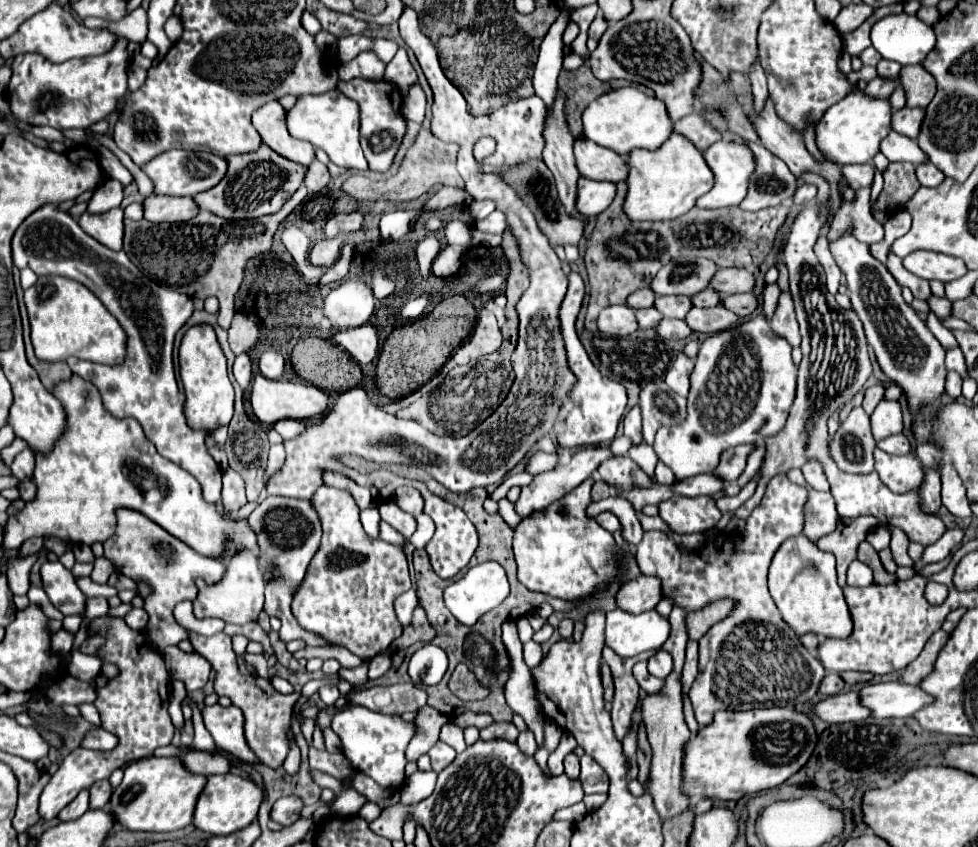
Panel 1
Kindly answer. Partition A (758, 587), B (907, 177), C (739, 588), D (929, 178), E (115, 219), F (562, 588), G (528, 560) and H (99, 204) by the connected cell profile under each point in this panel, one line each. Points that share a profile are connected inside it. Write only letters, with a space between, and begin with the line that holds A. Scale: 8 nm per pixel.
A C
B
D
E
F G
H

